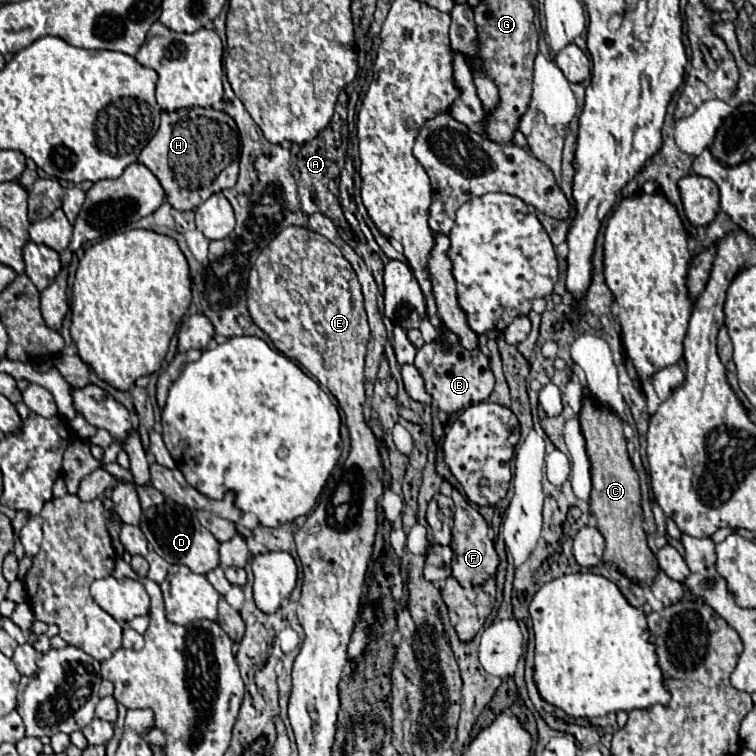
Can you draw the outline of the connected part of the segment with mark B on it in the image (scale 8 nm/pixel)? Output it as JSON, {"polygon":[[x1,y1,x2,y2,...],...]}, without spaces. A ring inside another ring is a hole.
{"polygon":[[447,333,447,341,451,343,451,353,443,353,437,343,425,343,415,357,415,367,425,381,425,391,433,397,433,403,445,415,453,415,473,403,487,401,493,391,493,373,489,369,489,359,477,347,475,351,467,351,457,343,453,333]]}

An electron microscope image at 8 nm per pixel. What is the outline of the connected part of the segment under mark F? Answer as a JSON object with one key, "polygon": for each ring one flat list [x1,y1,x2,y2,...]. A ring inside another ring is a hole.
{"polygon":[[453,489,453,503,455,503,455,525,453,525,453,577,461,583,461,587,477,587,485,583,489,577,495,577,497,567,499,567,499,555,493,547,493,541,489,539,489,525,481,517,481,513,459,493],[455,527,457,533,455,535]]}

